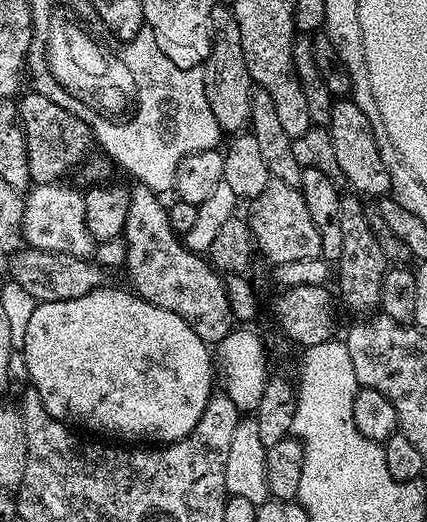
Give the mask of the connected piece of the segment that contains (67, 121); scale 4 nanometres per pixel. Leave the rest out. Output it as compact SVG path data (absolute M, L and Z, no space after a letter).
M26 92L17 100L17 120L21 125L21 138L27 144L29 174L35 184L54 184L62 181L63 175L75 163L78 165L84 159L83 151L93 144L91 127L82 115L70 116L57 101L50 100L45 93Z

